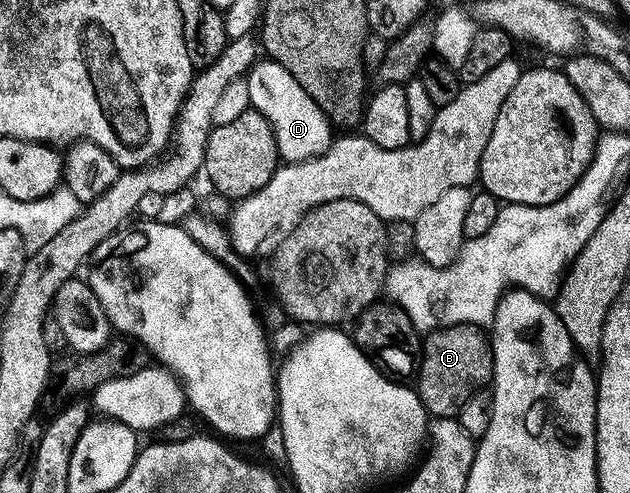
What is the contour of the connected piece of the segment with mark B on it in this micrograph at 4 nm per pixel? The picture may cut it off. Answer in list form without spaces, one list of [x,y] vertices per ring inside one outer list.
[[[449,325],[443,329],[431,329],[422,341],[421,361],[416,368],[416,392],[431,418],[457,418],[460,407],[472,399],[474,393],[481,393],[494,379],[494,347],[487,330],[481,325]]]

